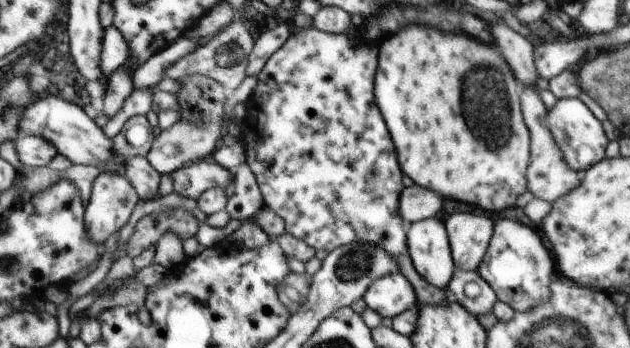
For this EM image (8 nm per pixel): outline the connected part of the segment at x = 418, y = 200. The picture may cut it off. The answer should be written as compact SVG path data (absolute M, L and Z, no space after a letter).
M419 185L403 189L399 199L399 214L407 226L428 218L443 217L439 215L441 207L441 195L427 191Z

